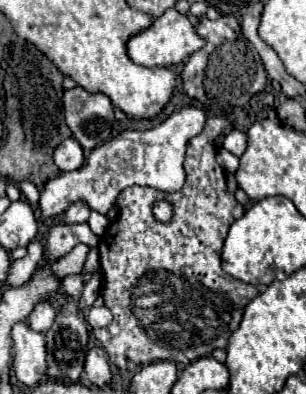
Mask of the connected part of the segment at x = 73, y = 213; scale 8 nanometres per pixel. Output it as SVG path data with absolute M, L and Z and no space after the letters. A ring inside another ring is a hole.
M72 203L64 213L64 223L66 225L80 225L80 223L88 221L88 215L90 215L90 209L84 203Z

